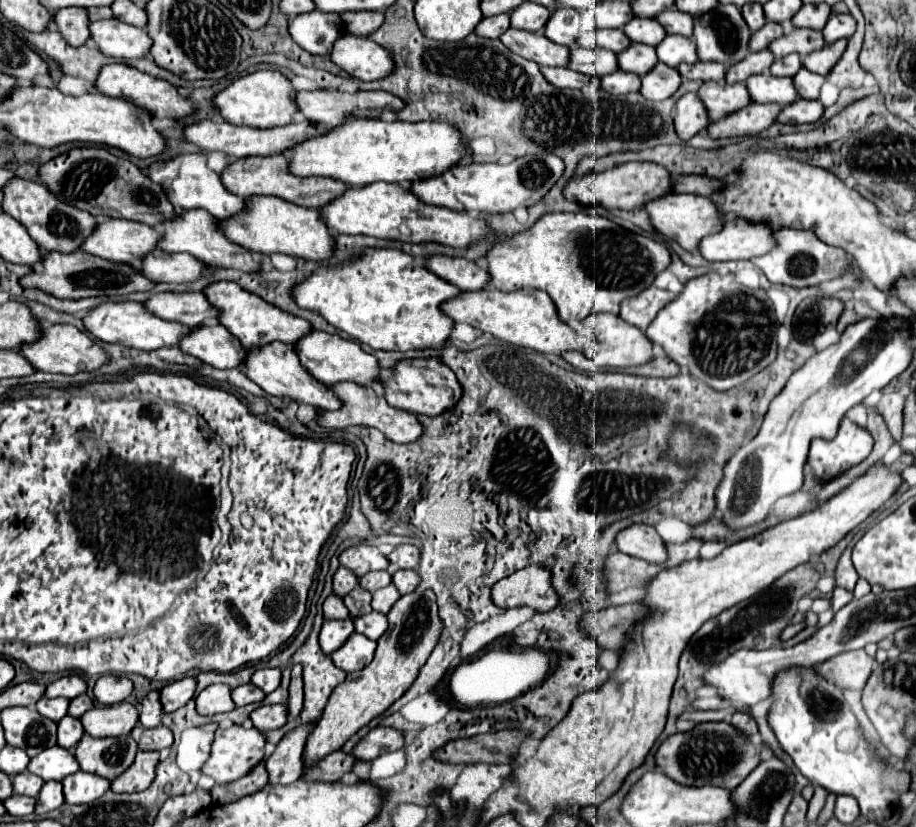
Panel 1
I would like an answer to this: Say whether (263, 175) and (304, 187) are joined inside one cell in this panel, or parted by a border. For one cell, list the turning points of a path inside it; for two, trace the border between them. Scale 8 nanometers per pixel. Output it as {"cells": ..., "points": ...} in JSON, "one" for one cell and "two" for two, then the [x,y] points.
{"cells":"one","points":[[284,181]]}

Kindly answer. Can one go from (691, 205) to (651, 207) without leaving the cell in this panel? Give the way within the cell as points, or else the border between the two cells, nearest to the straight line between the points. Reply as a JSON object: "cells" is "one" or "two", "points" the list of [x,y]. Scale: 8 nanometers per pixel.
{"cells":"one","points":[[671,212]]}

